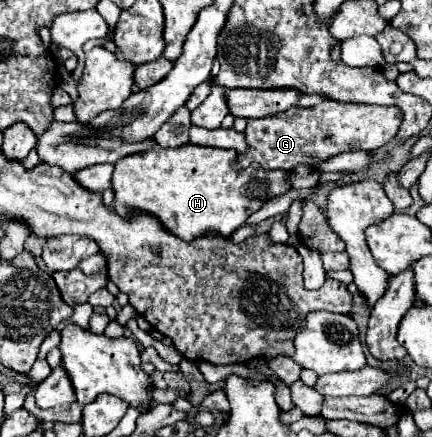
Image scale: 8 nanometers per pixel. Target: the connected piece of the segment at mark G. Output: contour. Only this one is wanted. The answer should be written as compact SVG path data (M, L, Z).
M325 100L311 108L289 108L275 116L247 120L245 138L249 152L241 154L235 168L245 168L251 162L259 162L265 170L293 170L297 164L315 164L349 150L375 150L387 144L401 126L401 110L393 106L373 104L339 104L337 100Z

